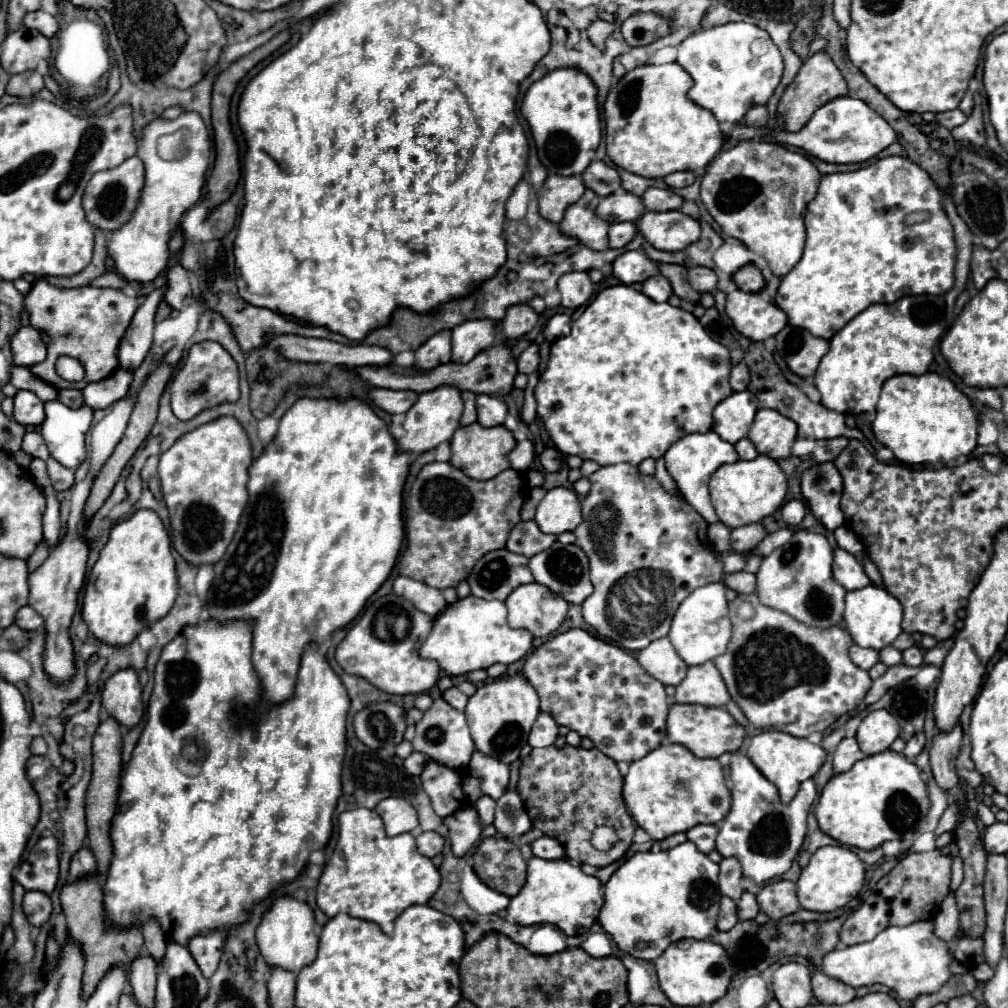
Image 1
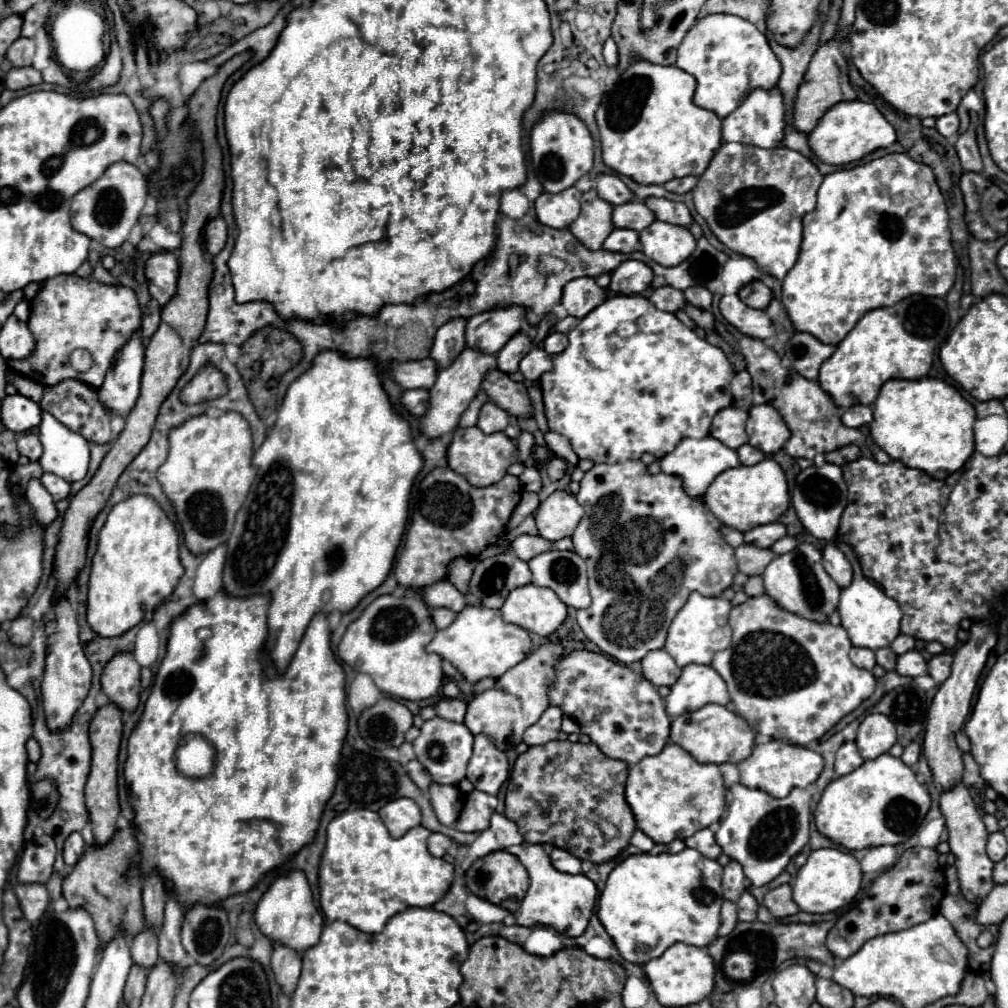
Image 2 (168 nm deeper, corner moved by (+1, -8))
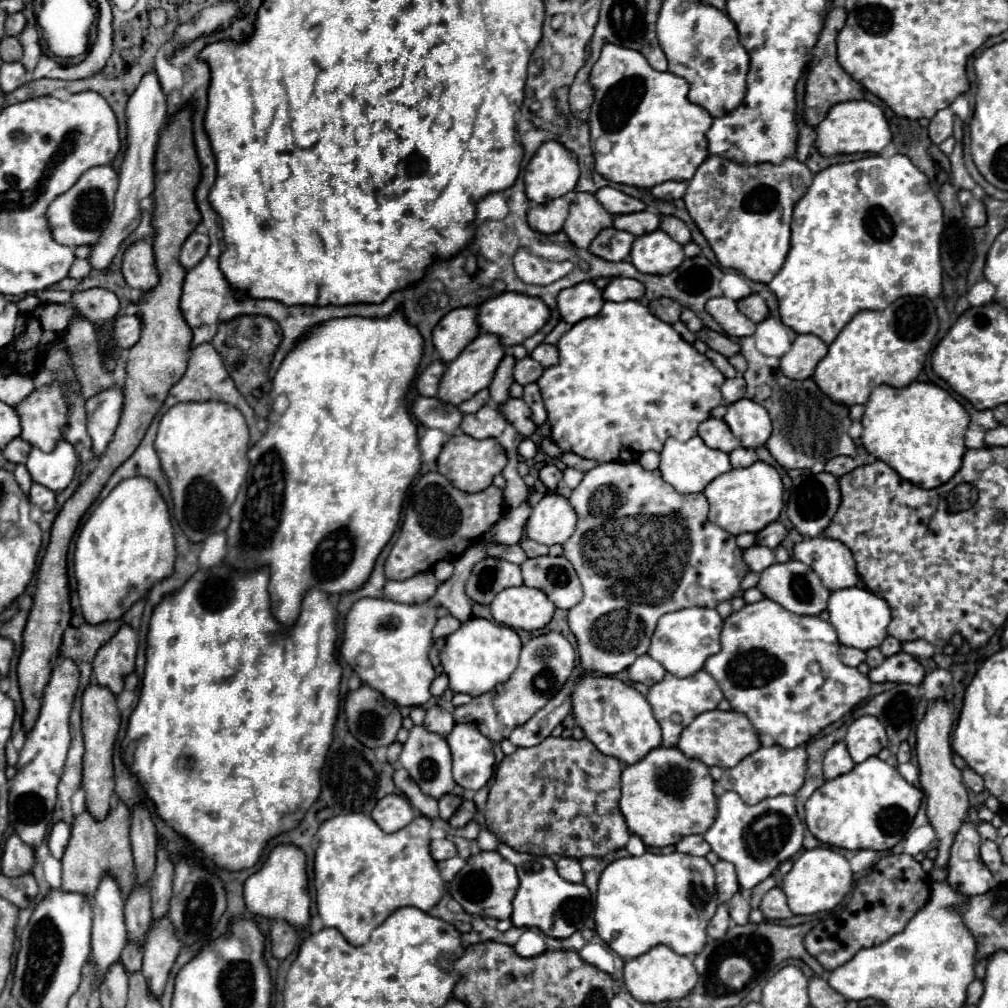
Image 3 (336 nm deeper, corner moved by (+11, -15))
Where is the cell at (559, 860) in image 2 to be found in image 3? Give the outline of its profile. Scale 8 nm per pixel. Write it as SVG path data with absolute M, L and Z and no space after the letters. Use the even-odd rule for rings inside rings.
M563 856L555 862L555 866L557 866L557 872L561 878L565 878L569 882L583 882L583 870L579 866L579 860Z

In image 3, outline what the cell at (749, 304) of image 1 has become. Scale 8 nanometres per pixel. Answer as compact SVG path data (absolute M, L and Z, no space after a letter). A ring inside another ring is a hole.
M719 296L719 298L711 298L705 304L707 312L721 324L721 328L725 330L727 336L731 338L743 338L743 336L753 336L757 324L751 322L747 316L743 316L737 310L737 304L731 298Z

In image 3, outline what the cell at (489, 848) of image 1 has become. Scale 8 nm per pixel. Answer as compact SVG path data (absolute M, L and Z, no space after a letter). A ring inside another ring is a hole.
M479 852L477 856L471 856L467 860L467 864L459 870L455 880L451 882L451 896L463 906L467 914L505 920L513 912L511 906L517 888L519 878L511 862L507 862L499 852Z

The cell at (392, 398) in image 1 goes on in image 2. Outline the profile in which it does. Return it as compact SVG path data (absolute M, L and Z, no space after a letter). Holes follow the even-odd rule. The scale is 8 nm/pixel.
M413 389L413 391L405 391L401 397L401 403L405 405L405 409L415 415L415 417L423 417L427 413L429 407L429 391L427 389Z

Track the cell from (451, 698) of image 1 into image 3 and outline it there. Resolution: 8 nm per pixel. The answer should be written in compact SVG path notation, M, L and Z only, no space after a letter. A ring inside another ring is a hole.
M433 706L427 710L427 716L425 716L425 728L431 730L431 732L437 732L441 736L449 736L449 732L453 730L453 714L441 706Z

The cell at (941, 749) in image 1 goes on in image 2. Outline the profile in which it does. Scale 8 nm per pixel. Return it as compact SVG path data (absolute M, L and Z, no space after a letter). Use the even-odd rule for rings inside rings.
M959 783L957 787L953 787L951 791L943 791L941 793L941 813L947 821L947 831L949 831L949 845L951 851L955 853L957 861L955 861L955 869L959 875L959 885L961 885L961 893L975 903L981 903L987 893L993 889L995 881L993 881L993 861L987 857L985 853L985 843L987 843L987 829L983 825L981 815L977 813L977 807L967 791L967 787L963 783Z

